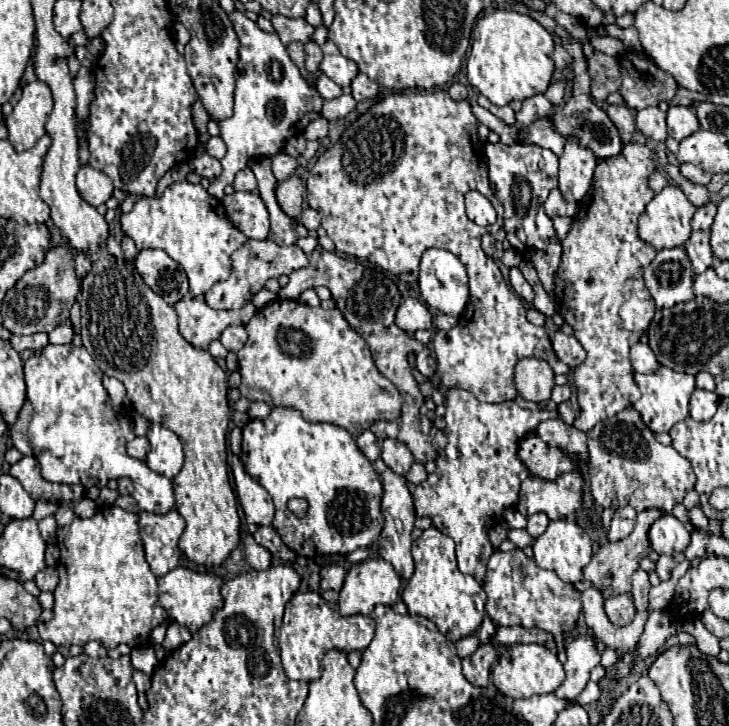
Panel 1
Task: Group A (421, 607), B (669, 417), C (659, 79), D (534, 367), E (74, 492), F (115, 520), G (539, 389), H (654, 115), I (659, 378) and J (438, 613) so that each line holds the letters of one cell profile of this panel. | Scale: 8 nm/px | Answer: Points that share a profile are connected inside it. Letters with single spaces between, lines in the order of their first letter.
A J
B I
C
D G
E
F
H

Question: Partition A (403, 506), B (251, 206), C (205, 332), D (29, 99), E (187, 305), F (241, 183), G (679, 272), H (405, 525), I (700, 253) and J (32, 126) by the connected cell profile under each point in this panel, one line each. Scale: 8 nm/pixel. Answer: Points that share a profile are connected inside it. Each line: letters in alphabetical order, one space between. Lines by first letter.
A H
B
C E
D J
F
G
I

